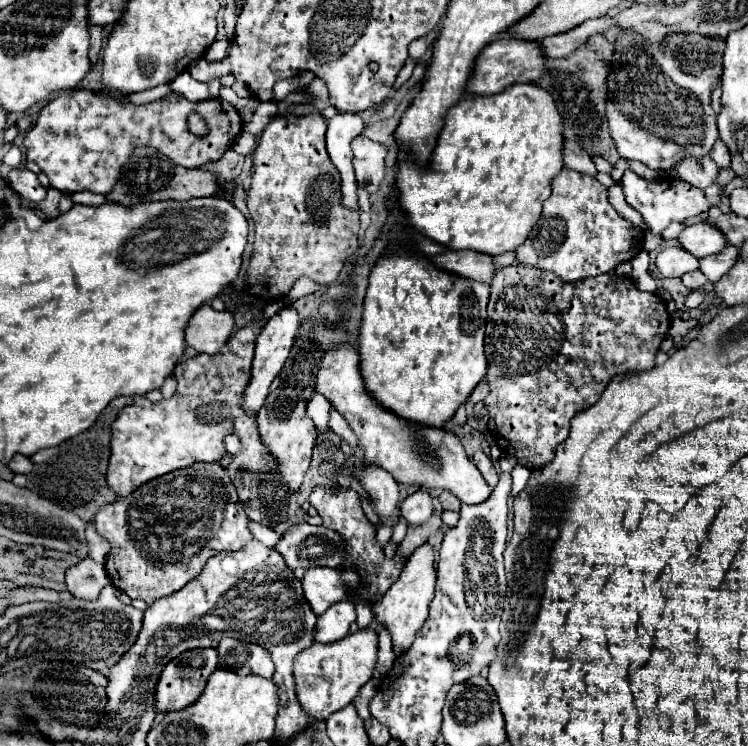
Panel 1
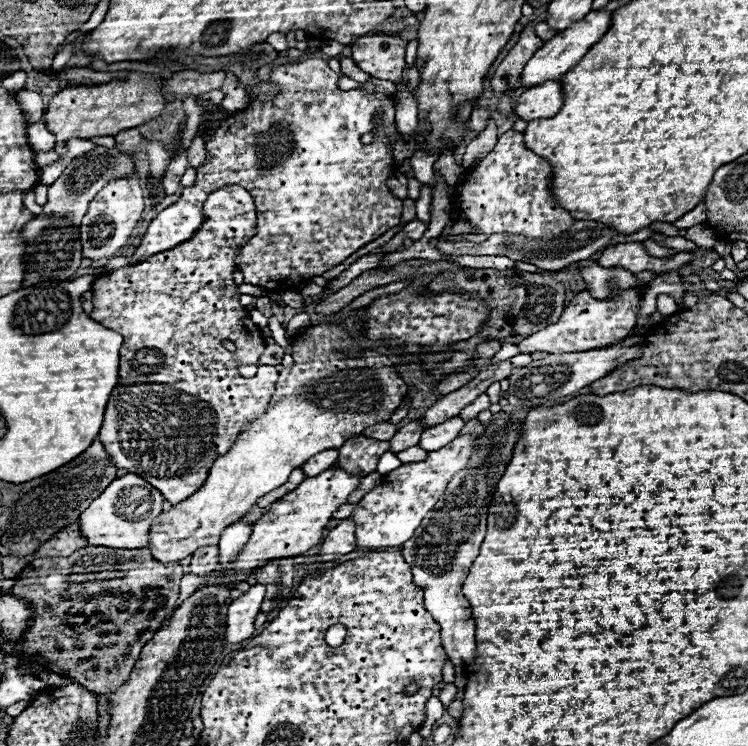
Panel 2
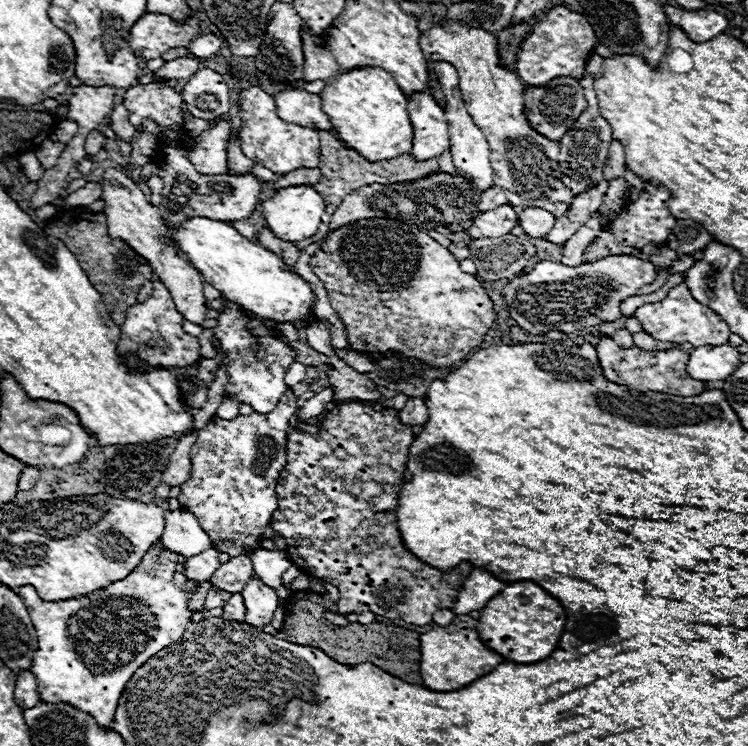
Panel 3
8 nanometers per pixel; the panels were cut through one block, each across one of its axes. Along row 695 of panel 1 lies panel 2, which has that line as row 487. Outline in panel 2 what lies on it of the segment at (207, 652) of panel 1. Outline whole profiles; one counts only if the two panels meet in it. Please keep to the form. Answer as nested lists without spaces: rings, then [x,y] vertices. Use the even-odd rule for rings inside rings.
[[[240,186],[220,188],[206,198],[204,222],[190,240],[162,254],[154,254],[144,262],[106,272],[92,284],[94,310],[90,318],[124,336],[120,348],[120,384],[108,400],[106,418],[98,436],[116,468],[138,474],[160,490],[170,504],[178,504],[200,490],[214,460],[226,454],[244,428],[266,412],[276,390],[278,372],[274,366],[260,362],[266,348],[262,332],[246,308],[240,306],[242,294],[232,280],[236,246],[242,246],[254,234],[254,226],[254,198]],[[226,340],[232,342],[232,350],[224,348]],[[238,364],[254,364],[258,368],[256,376],[240,376]]]

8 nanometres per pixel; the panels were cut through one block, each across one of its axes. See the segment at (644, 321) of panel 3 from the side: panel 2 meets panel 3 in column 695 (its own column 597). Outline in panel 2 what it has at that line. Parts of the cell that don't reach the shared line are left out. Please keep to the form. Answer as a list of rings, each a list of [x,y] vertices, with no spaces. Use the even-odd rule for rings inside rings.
[[[630,288],[630,290],[622,290],[616,298],[606,298],[606,300],[596,300],[592,298],[592,294],[588,290],[578,292],[572,302],[566,306],[564,314],[560,316],[560,320],[552,326],[546,326],[544,330],[532,334],[530,338],[524,338],[524,342],[520,342],[520,350],[522,352],[548,352],[548,354],[564,354],[568,350],[590,350],[590,348],[598,348],[598,346],[608,346],[614,344],[618,340],[624,340],[636,320],[638,320],[638,312],[640,312],[640,302],[642,302],[644,290],[642,288]]]

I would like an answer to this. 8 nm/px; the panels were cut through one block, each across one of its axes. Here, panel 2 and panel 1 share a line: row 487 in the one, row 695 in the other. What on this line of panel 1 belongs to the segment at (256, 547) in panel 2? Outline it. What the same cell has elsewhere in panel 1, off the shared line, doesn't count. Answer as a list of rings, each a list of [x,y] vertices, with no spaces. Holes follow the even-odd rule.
[[[372,628],[358,630],[332,644],[312,644],[294,660],[294,678],[300,706],[316,720],[326,720],[332,712],[350,704],[360,688],[372,678],[378,660],[378,634]]]

